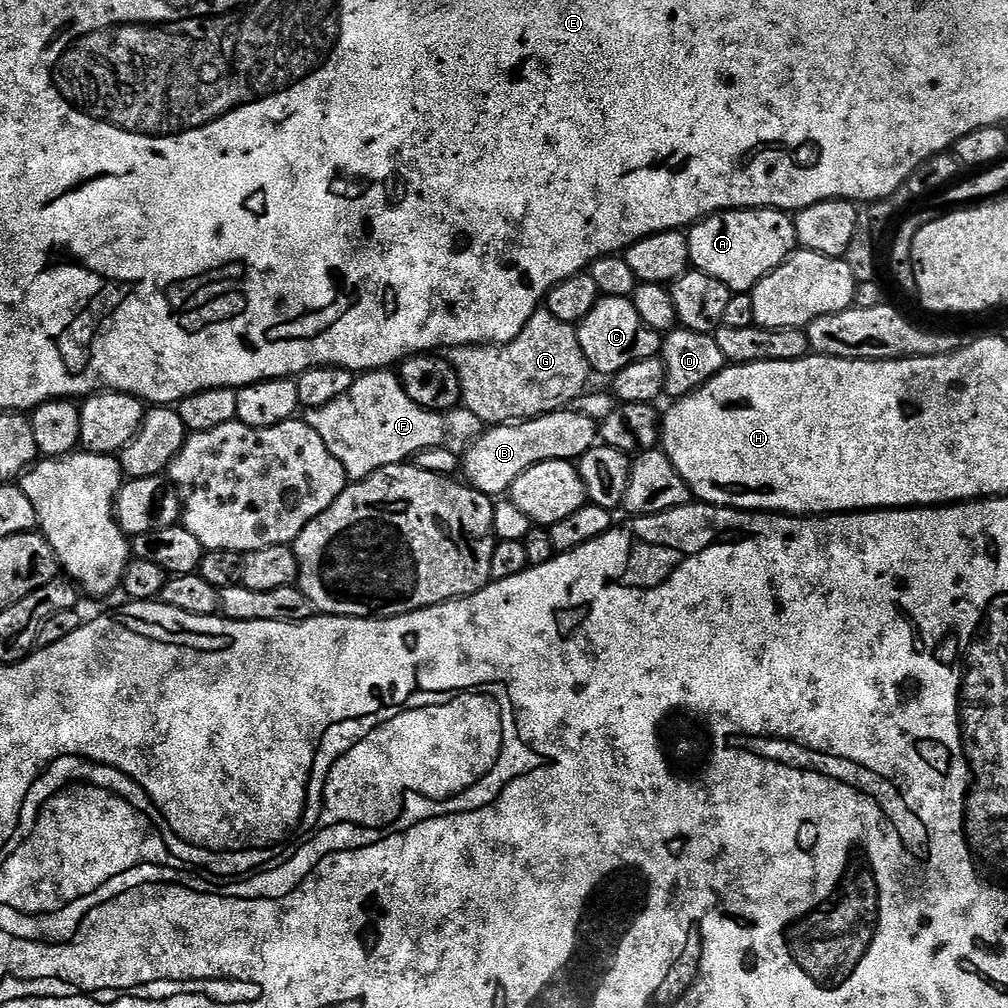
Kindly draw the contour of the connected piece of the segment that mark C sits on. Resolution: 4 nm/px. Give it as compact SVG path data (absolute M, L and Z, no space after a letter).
M605 296L586 314L586 318L576 329L578 342L582 346L582 354L586 354L586 362L593 373L601 372L605 378L616 375L618 370L626 370L634 362L642 362L646 358L654 358L660 354L661 333L656 332L638 314L629 298Z

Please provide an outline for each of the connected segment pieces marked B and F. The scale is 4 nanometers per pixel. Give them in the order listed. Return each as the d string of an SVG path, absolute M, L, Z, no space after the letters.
M575 410L550 412L546 416L537 416L535 420L489 427L464 453L462 472L468 475L466 480L471 487L493 498L500 498L530 466L551 460L576 462L597 444L597 421Z
M373 370L357 375L342 398L327 406L309 408L306 422L326 442L326 450L342 462L349 481L365 480L386 466L411 461L420 452L444 443L444 418L414 402L392 370Z

